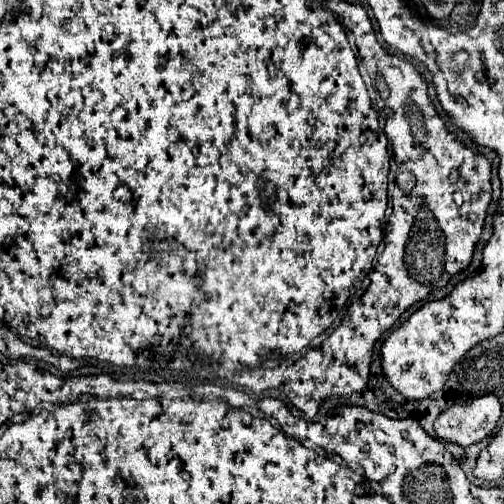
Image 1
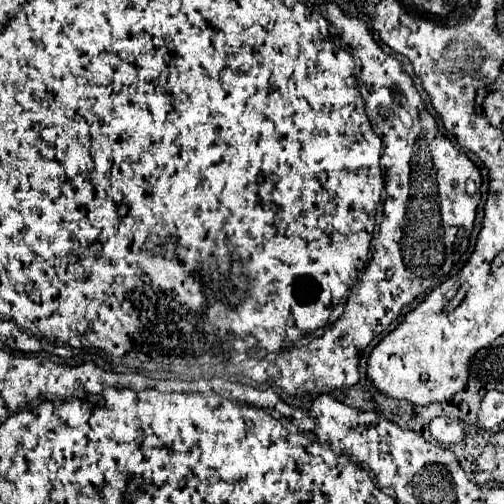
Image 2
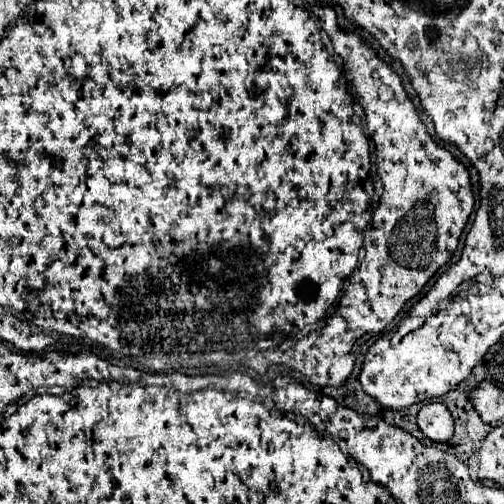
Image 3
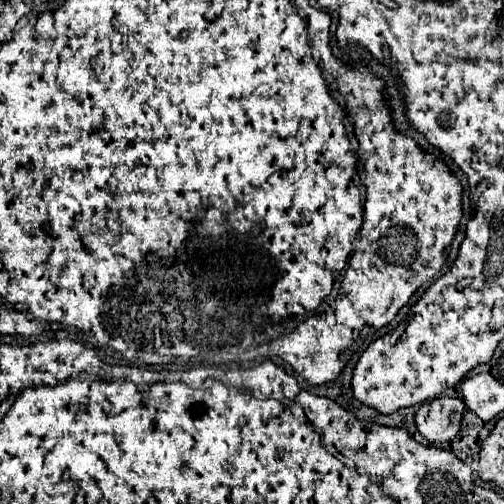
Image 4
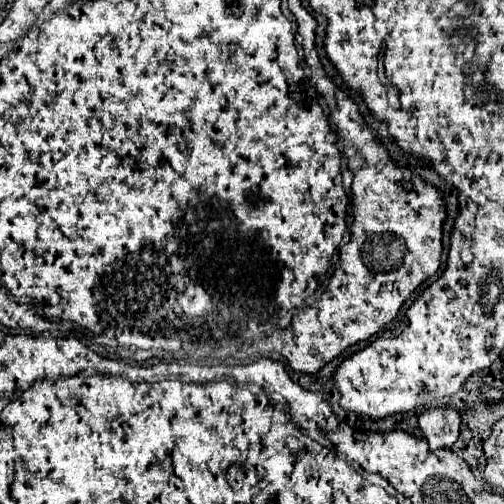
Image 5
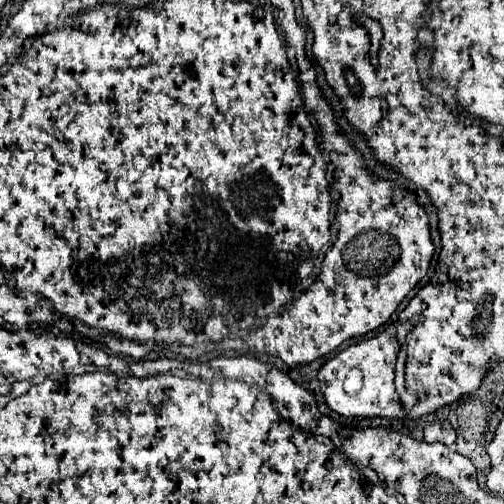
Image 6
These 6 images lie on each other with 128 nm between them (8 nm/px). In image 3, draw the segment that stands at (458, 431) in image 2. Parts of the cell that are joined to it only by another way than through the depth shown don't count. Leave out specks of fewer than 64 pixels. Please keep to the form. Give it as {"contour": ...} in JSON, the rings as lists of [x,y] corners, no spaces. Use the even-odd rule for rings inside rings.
{"contour":[[[440,402],[424,404],[416,416],[416,422],[424,436],[428,436],[432,442],[448,442],[454,434],[454,420]]]}

